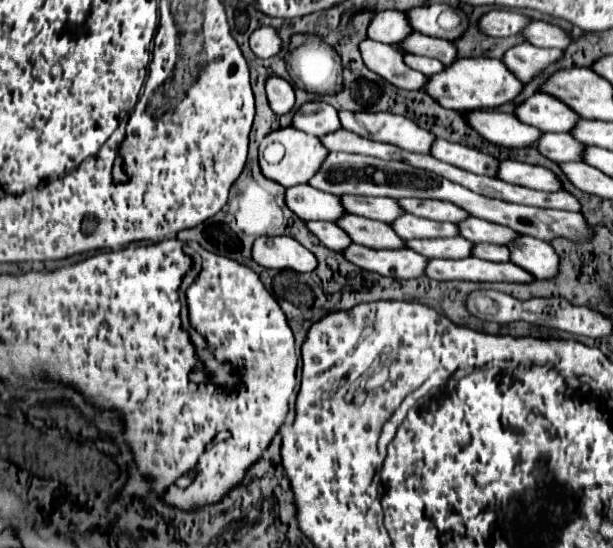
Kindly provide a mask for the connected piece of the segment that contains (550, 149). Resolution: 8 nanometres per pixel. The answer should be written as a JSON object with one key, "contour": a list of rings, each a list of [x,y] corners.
{"contour":[[[542,134],[538,146],[540,154],[562,164],[562,162],[584,162],[586,144],[580,144],[570,134]]]}

